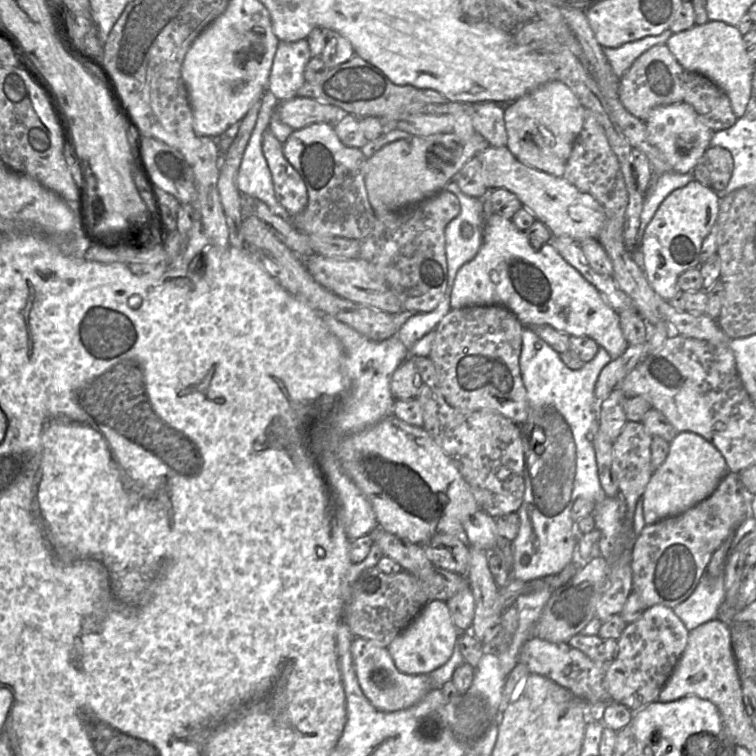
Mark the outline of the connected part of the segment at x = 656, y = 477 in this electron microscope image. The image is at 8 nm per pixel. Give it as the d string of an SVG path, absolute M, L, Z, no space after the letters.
M692 432L677 433L669 443L665 461L653 472L642 495L645 525L680 515L702 502L713 494L728 471L724 457L713 444Z

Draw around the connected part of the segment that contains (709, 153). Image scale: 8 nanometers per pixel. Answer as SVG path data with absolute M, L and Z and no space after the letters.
M721 146L709 147L698 160L692 175L696 181L714 192L726 188L734 168L732 154Z

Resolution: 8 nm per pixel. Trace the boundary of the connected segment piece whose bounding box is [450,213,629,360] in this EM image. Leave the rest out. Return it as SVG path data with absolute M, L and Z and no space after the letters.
M491 213L485 219L482 244L478 253L458 270L451 291L450 305L452 309L501 305L510 310L524 327L549 325L568 336L590 337L609 353L612 360L621 356L629 346L620 328L619 313L606 304L598 290L567 263L550 242L540 247L534 246L524 231L519 230L511 219L496 213Z

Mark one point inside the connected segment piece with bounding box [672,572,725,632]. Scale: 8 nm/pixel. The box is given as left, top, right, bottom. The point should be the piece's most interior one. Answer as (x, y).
(702, 606)

